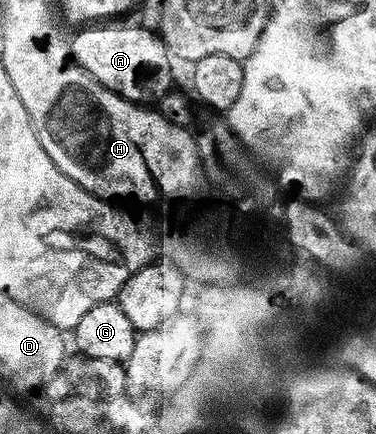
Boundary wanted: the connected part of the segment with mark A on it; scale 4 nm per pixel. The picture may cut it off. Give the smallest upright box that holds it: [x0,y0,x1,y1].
[71,23,173,103]

